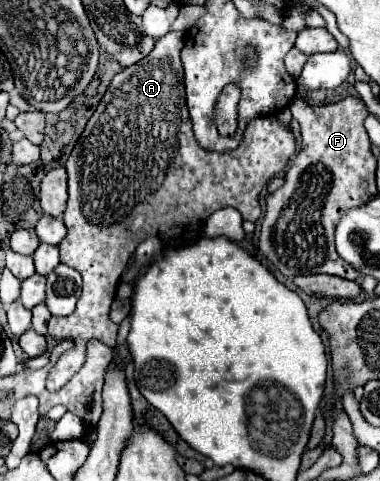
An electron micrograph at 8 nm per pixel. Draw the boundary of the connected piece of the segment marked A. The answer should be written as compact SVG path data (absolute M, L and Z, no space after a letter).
M168 32L156 42L148 58L118 72L64 164L68 170L68 204L62 220L68 228L68 234L58 244L60 262L78 270L84 284L76 310L70 316L50 318L48 334L56 340L100 340L102 344L114 348L118 326L108 318L108 310L116 298L120 276L126 270L126 264L136 246L146 236L160 236L166 240L166 246L174 248L186 246L202 234L200 228L204 226L206 218L226 206L236 208L244 220L256 222L262 214L258 202L260 192L278 172L288 166L288 160L294 152L294 136L276 116L254 118L246 126L240 146L228 152L204 150L196 142L192 134L192 122L186 114L178 124L178 108L184 106L184 90L180 88L180 84L184 84L184 68L180 62L182 46L182 34Z

